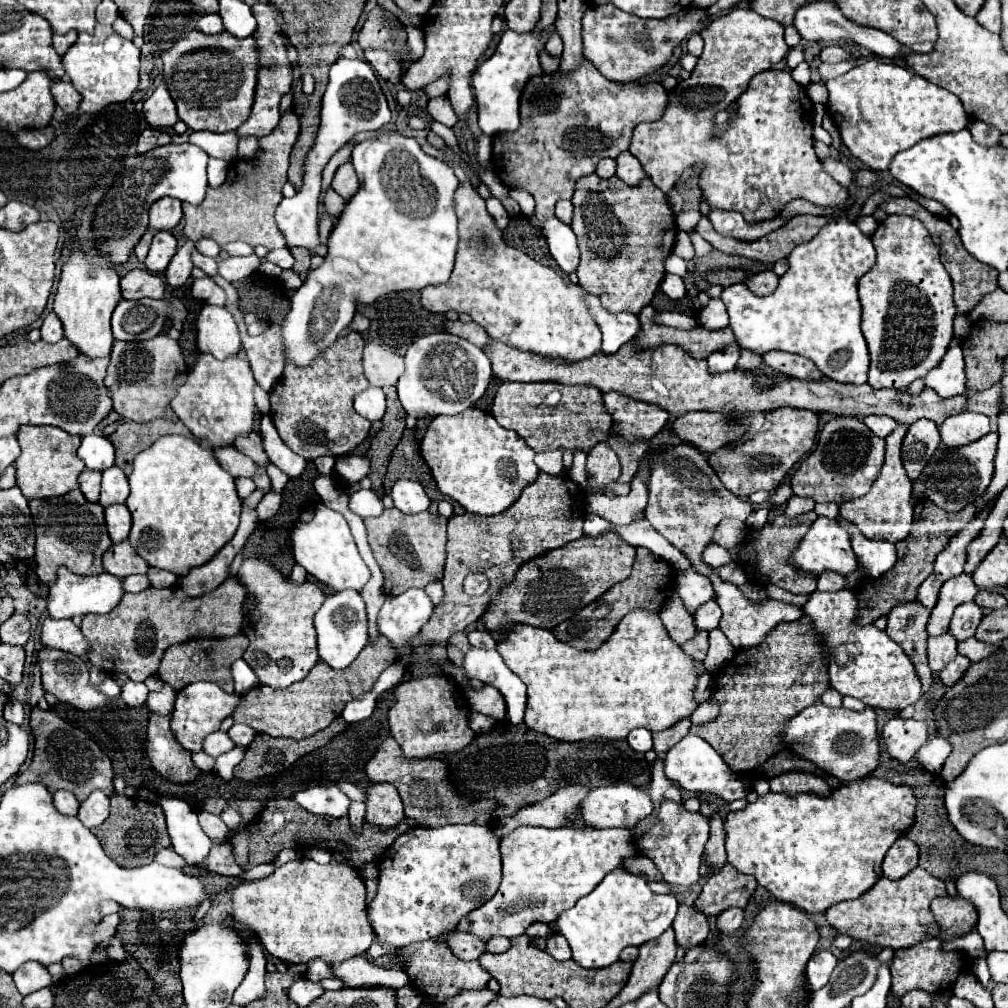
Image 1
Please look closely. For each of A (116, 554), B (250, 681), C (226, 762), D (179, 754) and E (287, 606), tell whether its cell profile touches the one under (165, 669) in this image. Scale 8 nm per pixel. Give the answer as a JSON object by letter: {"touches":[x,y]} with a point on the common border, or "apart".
{"A":"apart","B":{"touches":[232,676]},"C":"apart","D":"apart","E":{"touches":[248,642]}}

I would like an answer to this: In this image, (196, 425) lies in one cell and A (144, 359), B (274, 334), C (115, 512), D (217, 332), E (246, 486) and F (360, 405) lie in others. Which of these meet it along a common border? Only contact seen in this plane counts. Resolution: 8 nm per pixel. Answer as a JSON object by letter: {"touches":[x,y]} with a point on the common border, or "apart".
{"A":{"touches":[179,387]},"B":{"touches":[250,367]},"C":"apart","D":{"touches":[218,358]},"E":"apart","F":"apart"}

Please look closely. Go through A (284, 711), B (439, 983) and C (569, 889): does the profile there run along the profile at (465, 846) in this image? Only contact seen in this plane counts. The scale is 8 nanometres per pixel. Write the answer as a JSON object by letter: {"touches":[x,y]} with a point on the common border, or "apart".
{"A":"apart","B":{"touches":[417,941]},"C":{"touches":[495,891]}}

